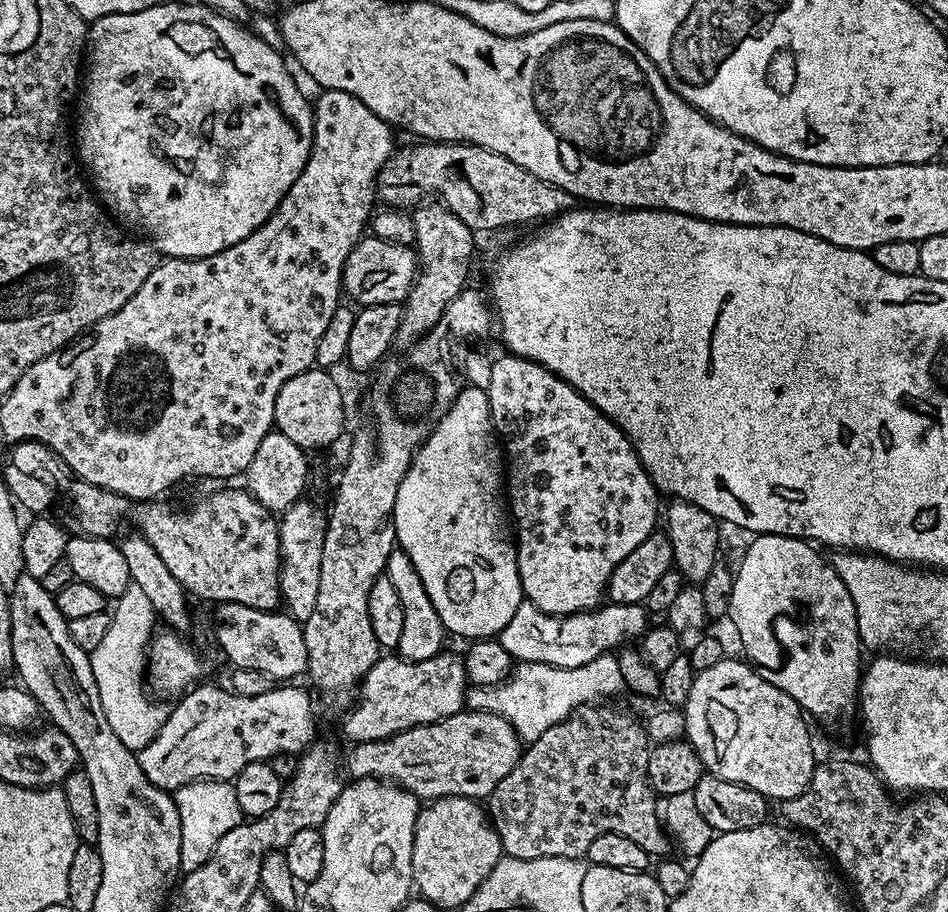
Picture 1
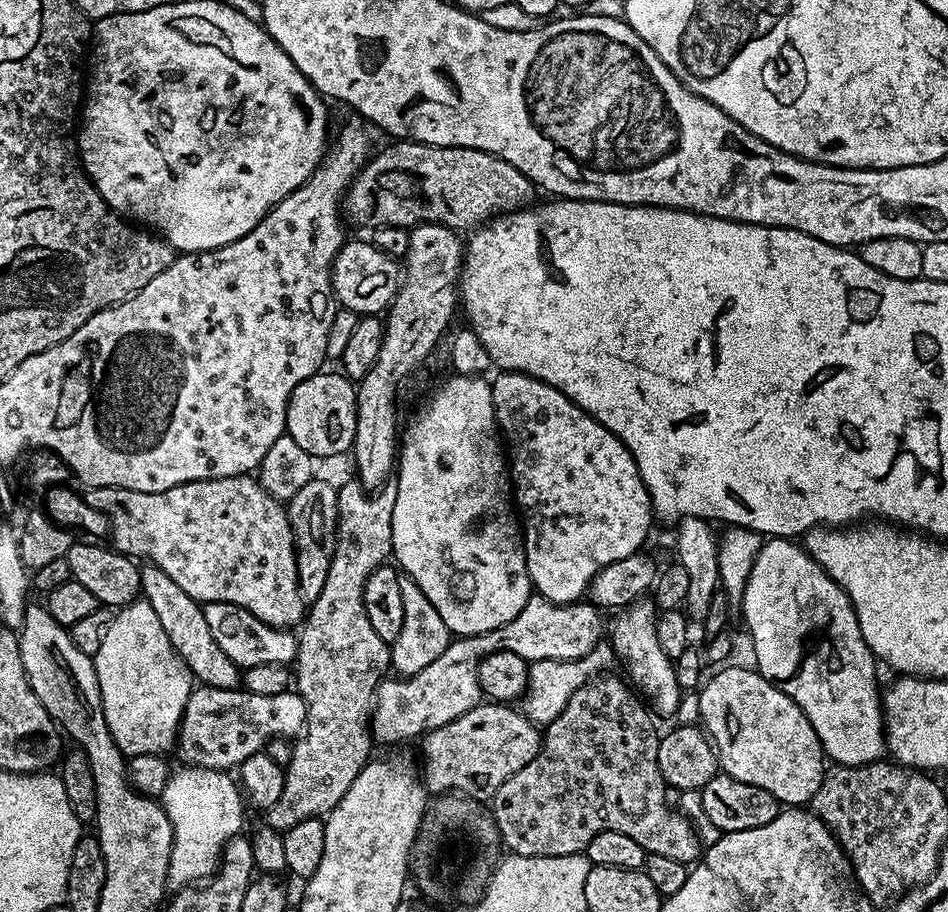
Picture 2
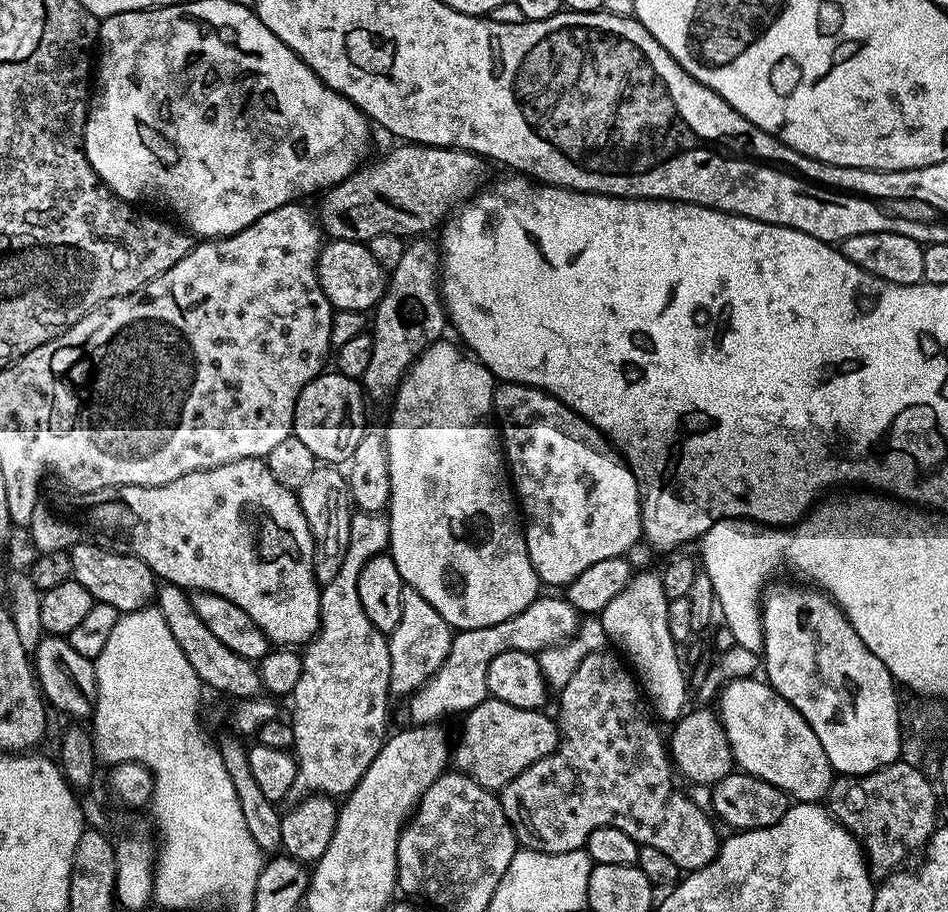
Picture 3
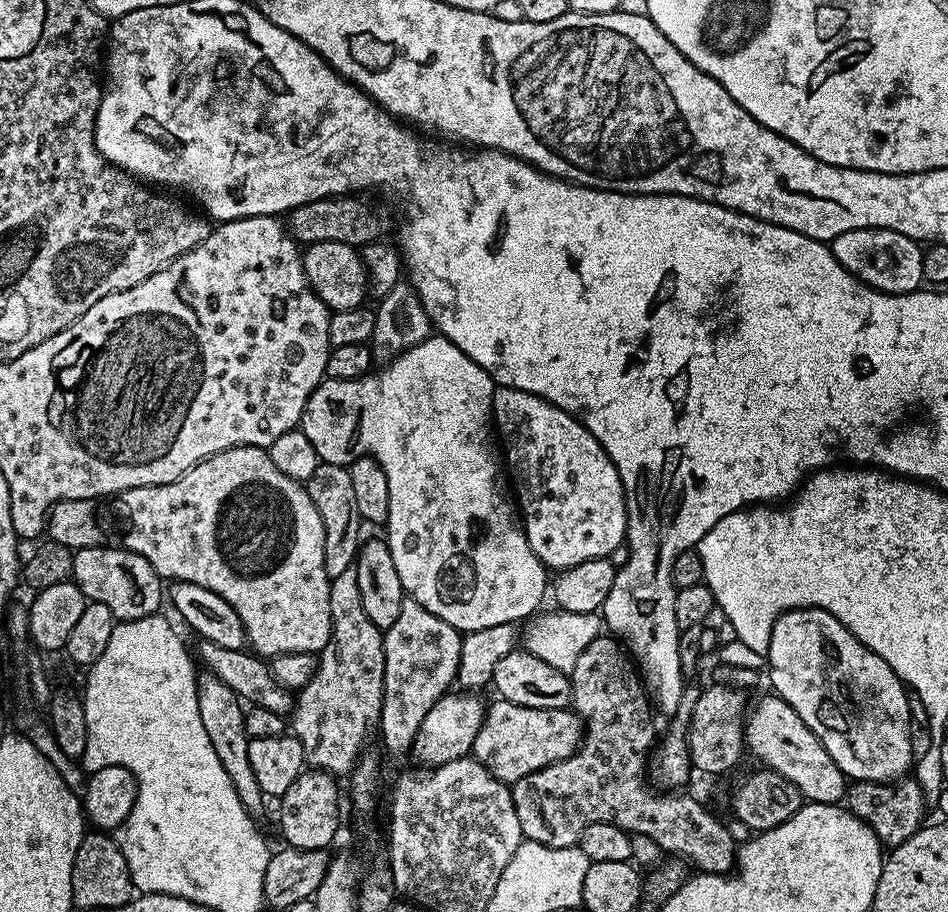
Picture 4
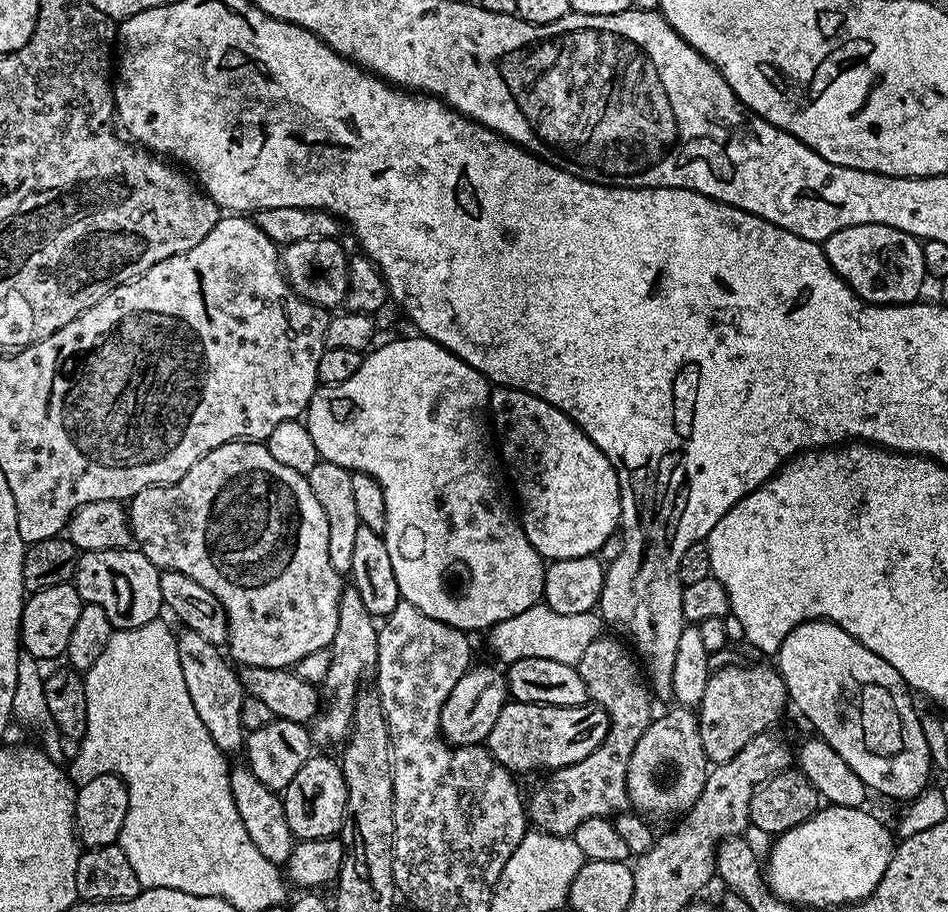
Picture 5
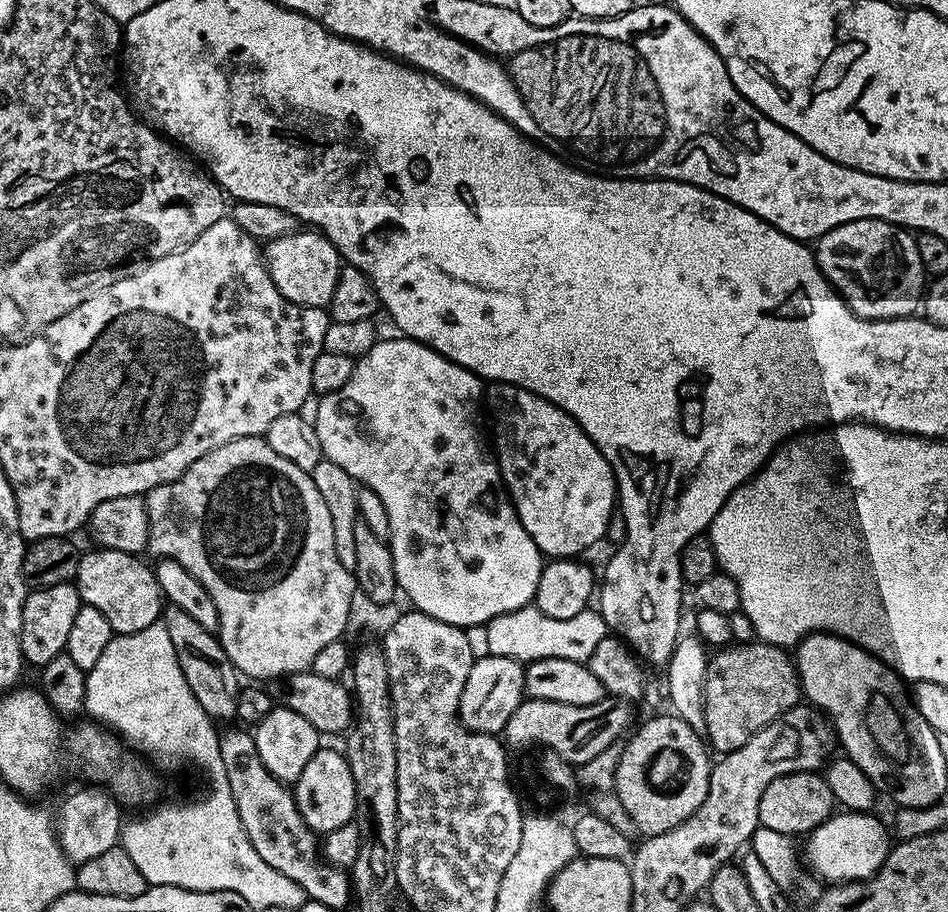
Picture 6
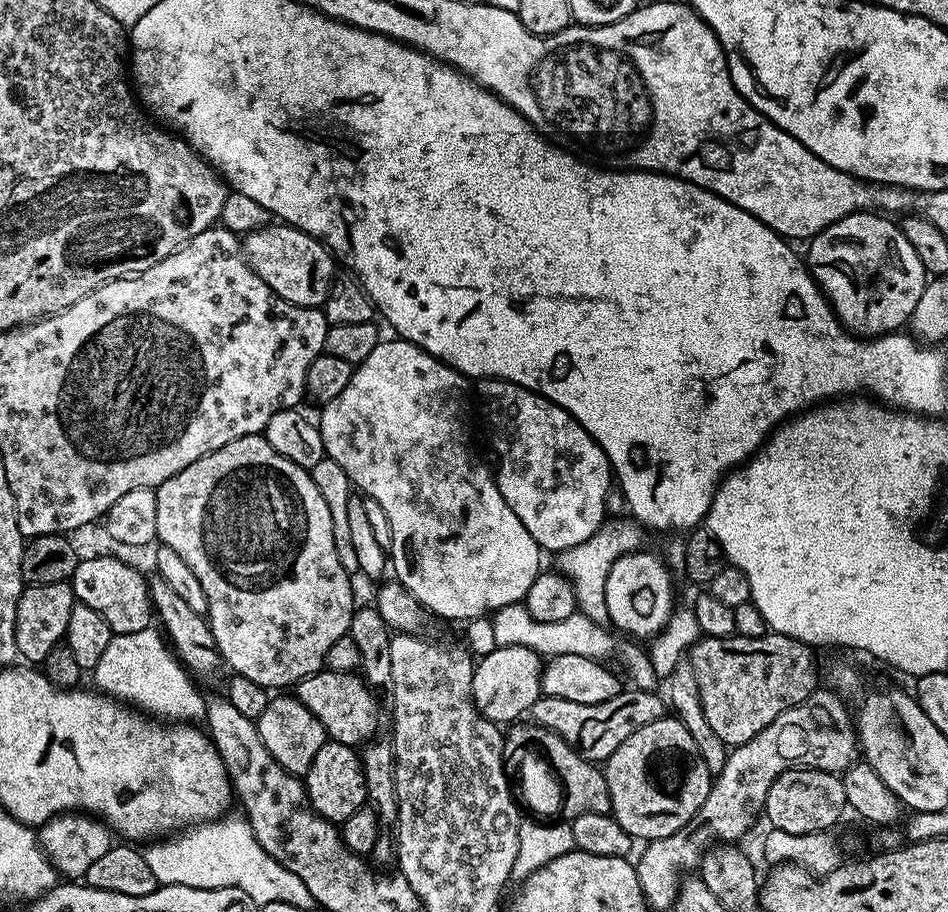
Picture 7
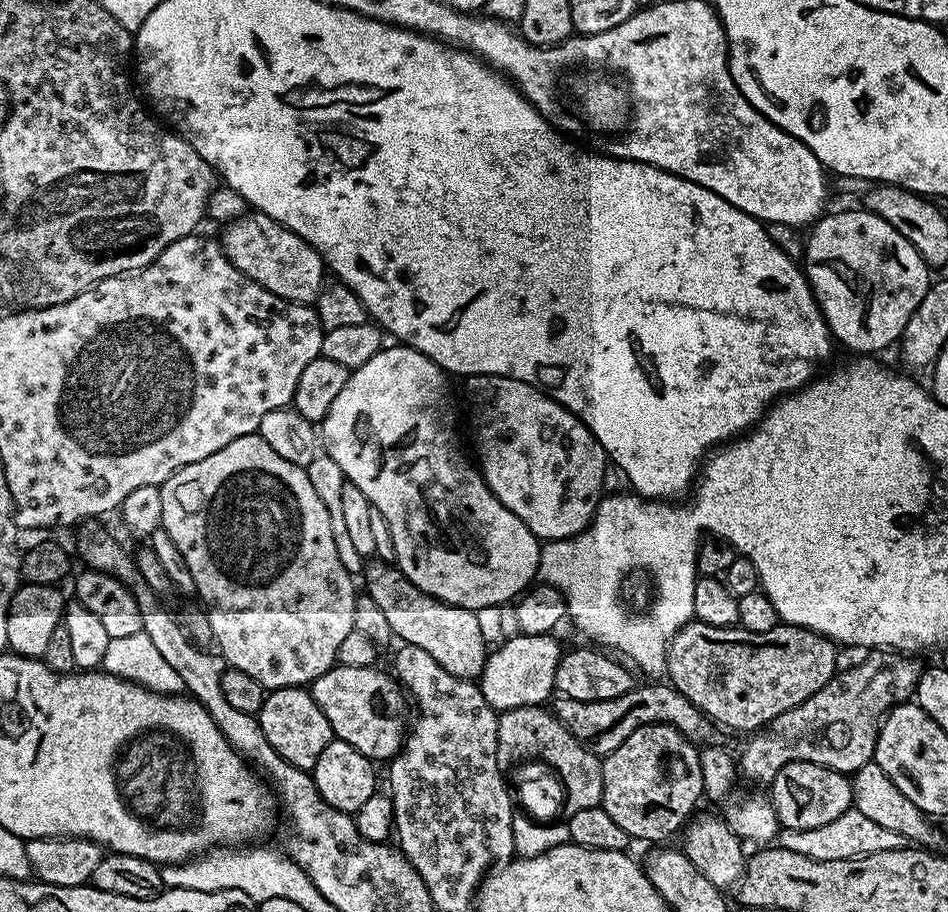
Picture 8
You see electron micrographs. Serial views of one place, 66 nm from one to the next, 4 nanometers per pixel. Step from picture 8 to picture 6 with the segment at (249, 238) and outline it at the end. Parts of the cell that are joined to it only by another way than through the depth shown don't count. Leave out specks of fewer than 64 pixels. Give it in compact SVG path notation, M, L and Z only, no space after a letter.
M298 230L286 238L269 240L262 255L270 278L274 278L274 286L278 286L287 300L303 308L327 309L331 305L334 288L338 286L342 257L319 230Z

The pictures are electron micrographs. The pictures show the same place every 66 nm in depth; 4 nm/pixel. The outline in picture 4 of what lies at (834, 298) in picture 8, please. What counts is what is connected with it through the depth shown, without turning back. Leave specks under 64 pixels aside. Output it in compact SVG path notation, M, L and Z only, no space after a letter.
M859 228L846 230L830 242L834 258L862 284L868 284L874 290L886 294L906 294L915 292L925 283L922 274L924 248L906 234L889 228Z

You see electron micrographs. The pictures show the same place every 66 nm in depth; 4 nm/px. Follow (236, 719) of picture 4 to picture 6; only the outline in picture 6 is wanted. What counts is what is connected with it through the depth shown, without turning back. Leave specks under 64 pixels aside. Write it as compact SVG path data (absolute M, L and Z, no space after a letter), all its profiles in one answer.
M171 606L163 609L162 622L166 626L166 634L170 634L178 666L182 666L182 674L186 674L186 686L190 686L190 694L198 698L198 706L202 706L202 710L206 710L214 722L235 721L236 699L242 687L242 677L230 658L226 658L226 650L222 650L217 633L202 630L202 626L198 626L198 622L194 622L186 610Z

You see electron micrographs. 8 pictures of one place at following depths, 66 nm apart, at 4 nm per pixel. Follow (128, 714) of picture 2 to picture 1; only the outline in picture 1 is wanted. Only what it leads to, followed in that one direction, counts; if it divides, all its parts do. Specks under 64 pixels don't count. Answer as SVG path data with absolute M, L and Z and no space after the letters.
M134 583L129 584L121 596L115 597L114 604L116 608L111 609L110 630L106 630L98 650L90 654L90 659L106 719L114 734L118 734L122 746L137 753L162 730L170 715L169 709L163 708L160 705L163 703L157 702L146 691L146 657L148 645L158 628L158 617L154 606L150 606L150 597L144 593L142 586Z

